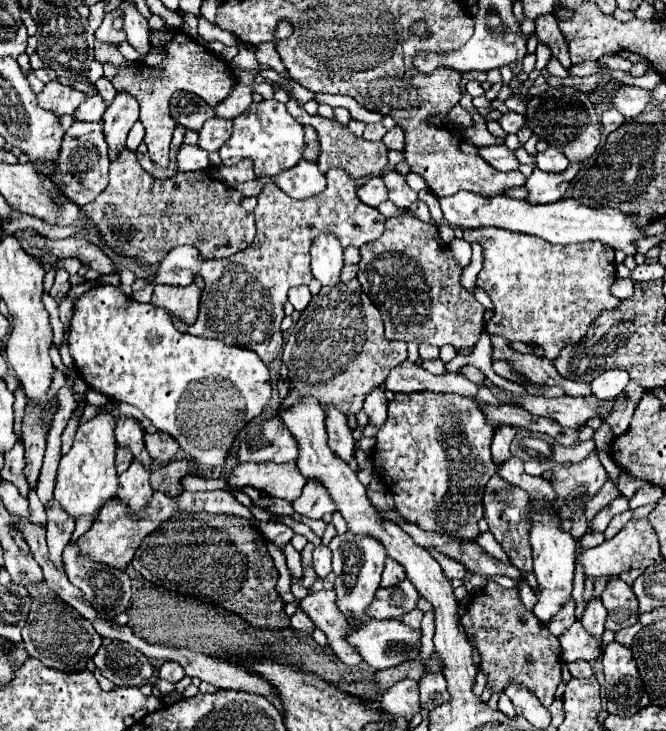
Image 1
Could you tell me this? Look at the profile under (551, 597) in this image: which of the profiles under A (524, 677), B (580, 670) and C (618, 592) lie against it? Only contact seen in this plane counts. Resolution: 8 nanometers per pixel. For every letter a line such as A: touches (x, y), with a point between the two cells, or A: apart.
A: touches (538, 618)
B: apart
C: apart

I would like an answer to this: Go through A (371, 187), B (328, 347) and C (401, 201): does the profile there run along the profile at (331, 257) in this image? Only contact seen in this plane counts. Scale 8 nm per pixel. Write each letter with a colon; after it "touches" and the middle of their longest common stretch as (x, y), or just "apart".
A: apart
B: touches (332, 284)
C: apart

